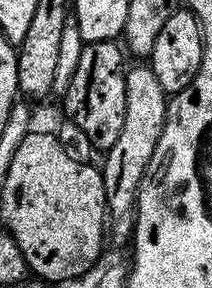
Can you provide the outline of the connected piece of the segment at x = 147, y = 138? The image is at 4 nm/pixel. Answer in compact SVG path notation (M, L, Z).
M136 63L124 75L126 83L126 115L122 119L122 131L118 131L118 139L103 154L102 172L105 186L132 185L138 187L144 178L146 167L154 155L154 147L158 147L158 139L162 139L162 127L166 123L169 98L162 91L162 83L158 83L151 64Z

